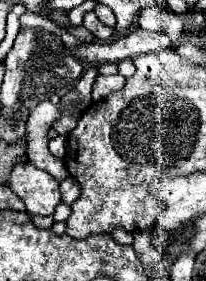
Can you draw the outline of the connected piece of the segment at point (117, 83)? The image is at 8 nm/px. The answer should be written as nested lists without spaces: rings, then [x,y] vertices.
[[[116,74],[116,76],[98,76],[98,80],[94,82],[94,88],[92,88],[92,98],[94,102],[106,98],[110,92],[114,90],[120,90],[124,86],[124,76]]]

